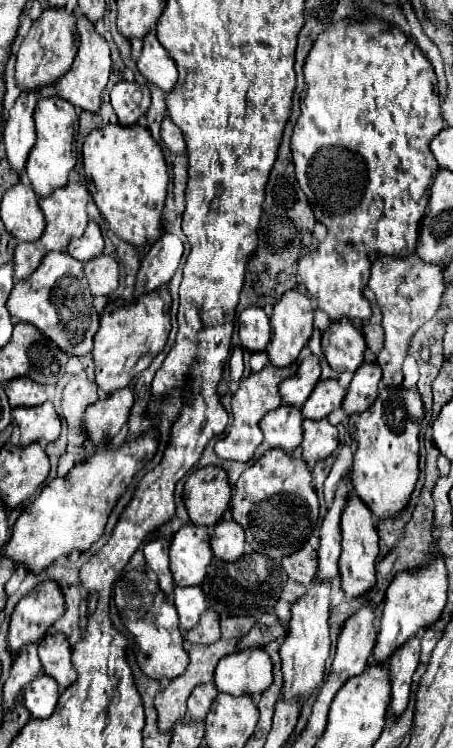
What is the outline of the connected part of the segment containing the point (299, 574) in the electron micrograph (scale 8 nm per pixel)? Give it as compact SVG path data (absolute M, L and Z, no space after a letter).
M306 544L296 554L286 556L282 560L282 566L284 566L290 580L310 588L314 578L316 578L316 572L318 572L318 554L310 544Z

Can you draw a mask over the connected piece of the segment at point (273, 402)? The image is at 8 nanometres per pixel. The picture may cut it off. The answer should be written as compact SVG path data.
M266 364L260 372L254 372L250 374L248 378L240 380L240 388L238 392L232 396L232 414L234 414L234 422L232 426L228 428L228 434L224 438L220 438L216 442L216 448L214 452L220 456L220 458L226 458L226 460L238 460L238 462L248 462L254 458L254 450L262 444L262 432L258 428L258 422L260 418L266 414L266 412L272 412L276 410L280 404L282 404L282 398L278 394L278 384L284 380L284 378L290 378L292 374L296 374L296 364L290 364L286 368L278 368L278 366L272 366L272 364Z

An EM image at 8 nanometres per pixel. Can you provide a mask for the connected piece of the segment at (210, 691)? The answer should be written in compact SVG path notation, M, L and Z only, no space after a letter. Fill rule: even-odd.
M214 682L200 684L194 688L194 692L188 698L188 720L192 722L204 722L208 710L212 708L212 702L216 698L216 686Z

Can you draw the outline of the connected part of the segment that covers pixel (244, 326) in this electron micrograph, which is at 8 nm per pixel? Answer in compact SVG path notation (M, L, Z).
M246 308L238 318L238 336L242 348L250 354L262 352L270 342L270 324L262 308Z

